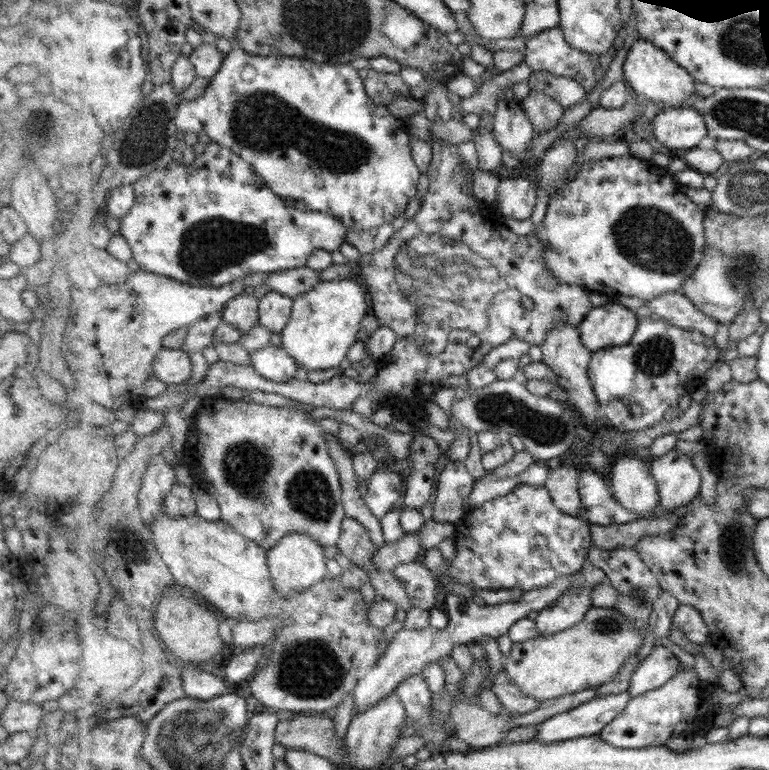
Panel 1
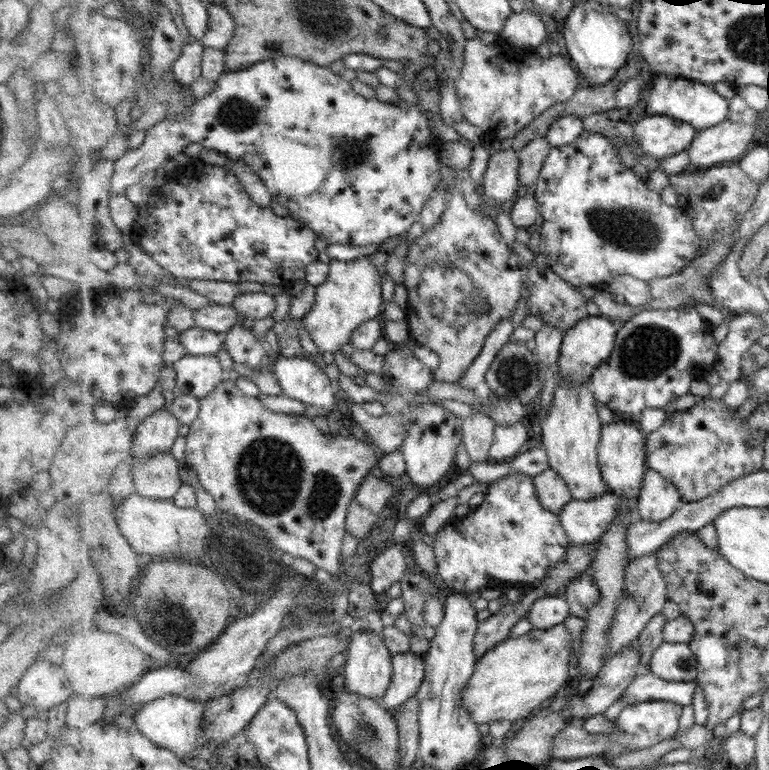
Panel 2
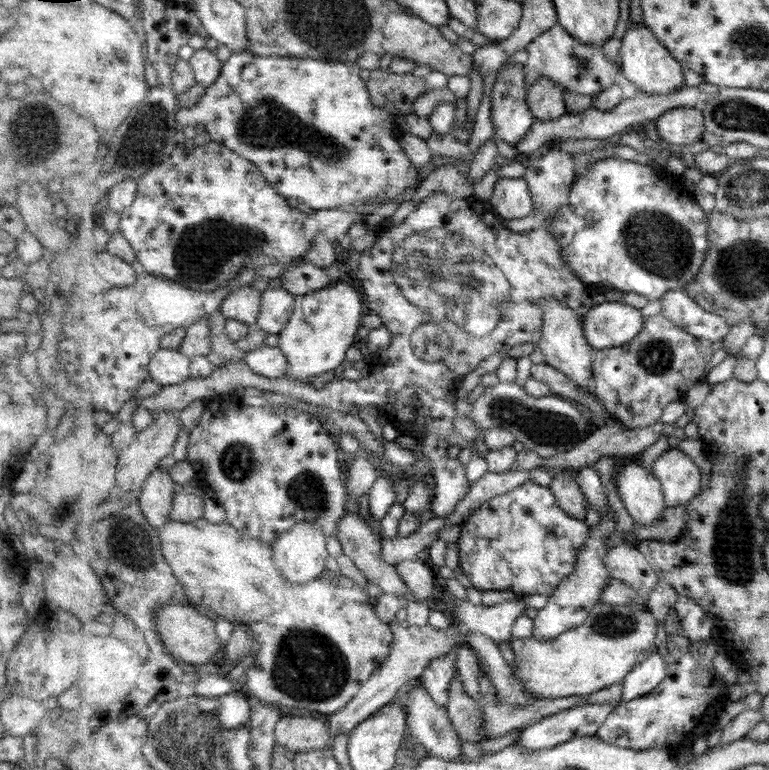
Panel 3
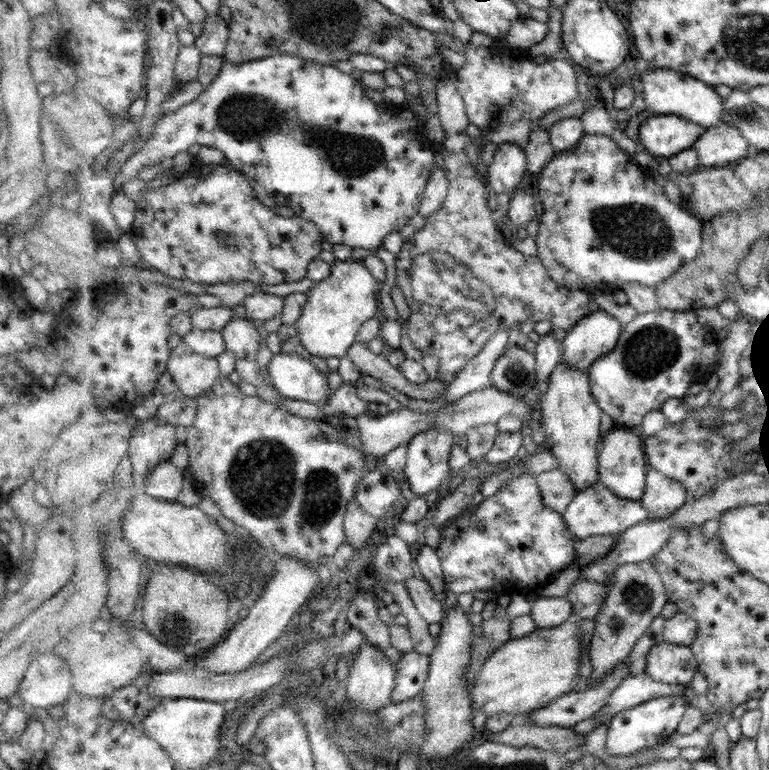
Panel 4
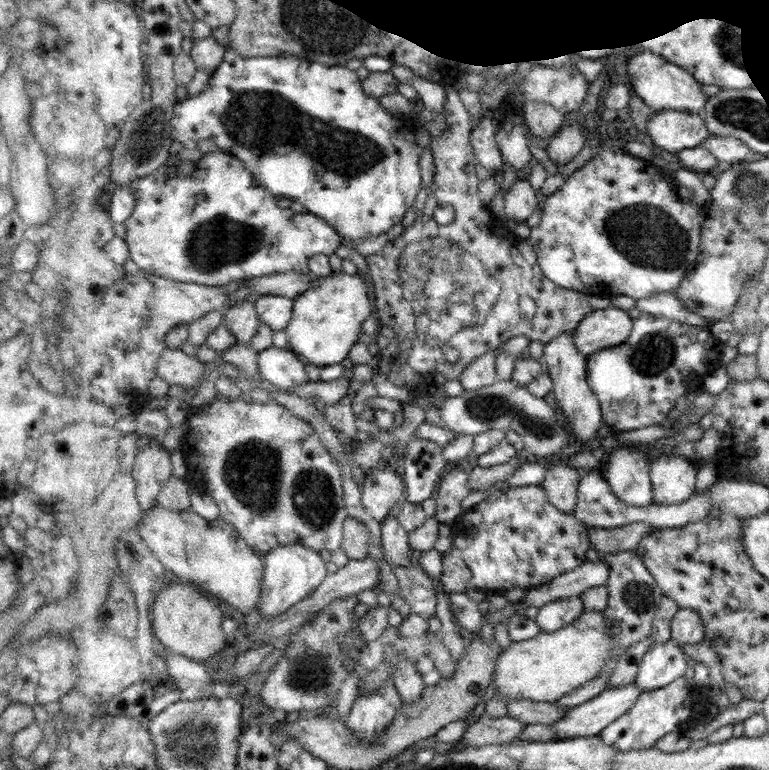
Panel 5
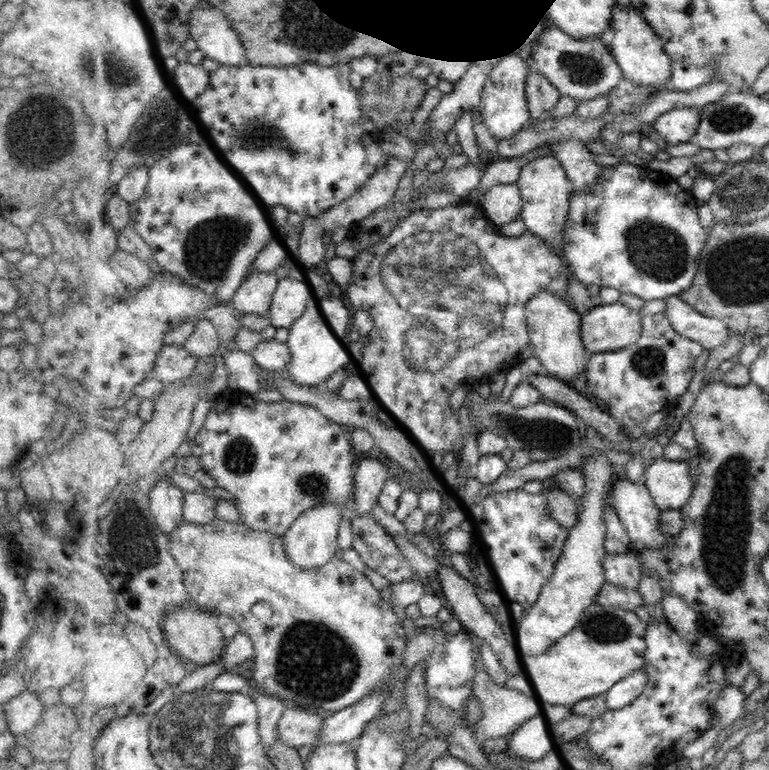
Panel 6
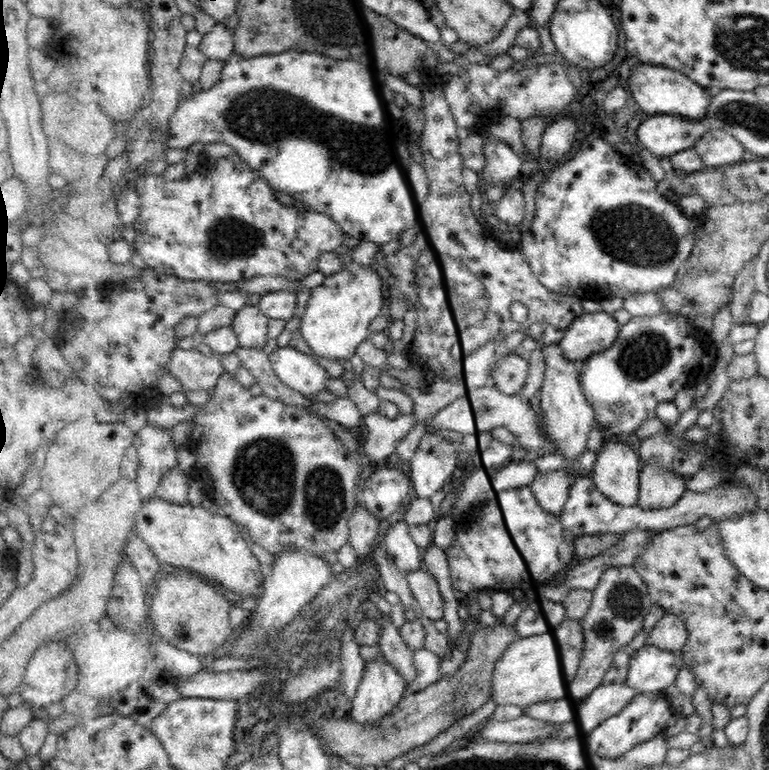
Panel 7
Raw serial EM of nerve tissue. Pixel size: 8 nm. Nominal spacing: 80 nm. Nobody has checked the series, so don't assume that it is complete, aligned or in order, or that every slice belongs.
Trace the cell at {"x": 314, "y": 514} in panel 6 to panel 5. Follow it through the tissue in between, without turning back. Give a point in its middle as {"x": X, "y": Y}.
{"x": 293, "y": 572}

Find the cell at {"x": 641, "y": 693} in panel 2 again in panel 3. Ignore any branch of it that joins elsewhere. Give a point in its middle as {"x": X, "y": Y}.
{"x": 583, "y": 722}

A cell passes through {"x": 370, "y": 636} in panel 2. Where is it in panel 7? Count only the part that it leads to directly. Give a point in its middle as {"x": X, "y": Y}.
{"x": 381, "y": 688}

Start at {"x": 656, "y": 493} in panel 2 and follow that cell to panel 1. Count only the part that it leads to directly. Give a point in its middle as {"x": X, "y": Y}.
{"x": 679, "y": 480}

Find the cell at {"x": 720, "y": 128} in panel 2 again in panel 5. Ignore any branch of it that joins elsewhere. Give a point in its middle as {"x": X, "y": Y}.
{"x": 729, "y": 150}

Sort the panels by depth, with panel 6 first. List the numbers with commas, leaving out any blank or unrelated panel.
6, 3, 1, 5, 7, 4, 2

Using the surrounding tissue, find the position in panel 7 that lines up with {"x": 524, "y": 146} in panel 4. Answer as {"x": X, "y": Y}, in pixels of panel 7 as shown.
{"x": 513, "y": 150}

